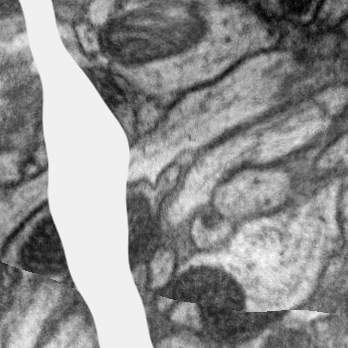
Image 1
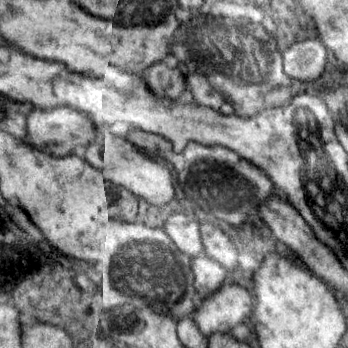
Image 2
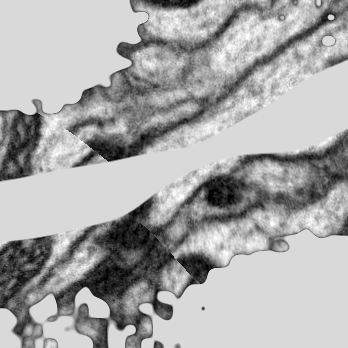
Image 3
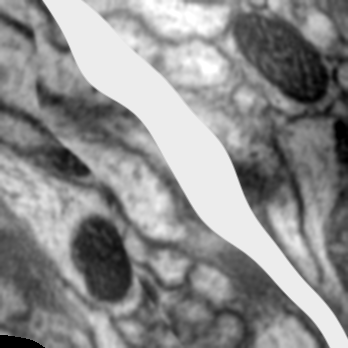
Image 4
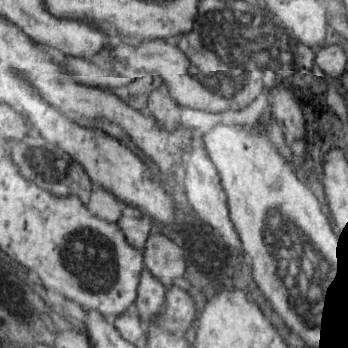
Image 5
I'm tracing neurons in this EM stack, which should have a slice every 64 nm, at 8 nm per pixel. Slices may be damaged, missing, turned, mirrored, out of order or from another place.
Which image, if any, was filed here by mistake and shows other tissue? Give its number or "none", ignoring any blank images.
none

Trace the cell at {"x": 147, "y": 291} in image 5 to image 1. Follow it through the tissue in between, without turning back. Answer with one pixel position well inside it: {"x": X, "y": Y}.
{"x": 187, "y": 312}

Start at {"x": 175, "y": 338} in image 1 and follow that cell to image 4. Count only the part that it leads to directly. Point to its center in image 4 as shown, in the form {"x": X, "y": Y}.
{"x": 225, "y": 334}

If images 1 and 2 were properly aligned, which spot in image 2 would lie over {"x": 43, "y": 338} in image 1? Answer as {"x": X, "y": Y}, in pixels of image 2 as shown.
{"x": 302, "y": 263}

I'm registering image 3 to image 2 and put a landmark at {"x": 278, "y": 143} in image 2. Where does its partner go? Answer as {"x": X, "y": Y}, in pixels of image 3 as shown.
{"x": 55, "y": 143}

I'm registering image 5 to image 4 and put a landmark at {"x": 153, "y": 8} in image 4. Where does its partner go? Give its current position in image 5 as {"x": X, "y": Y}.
{"x": 116, "y": 11}

